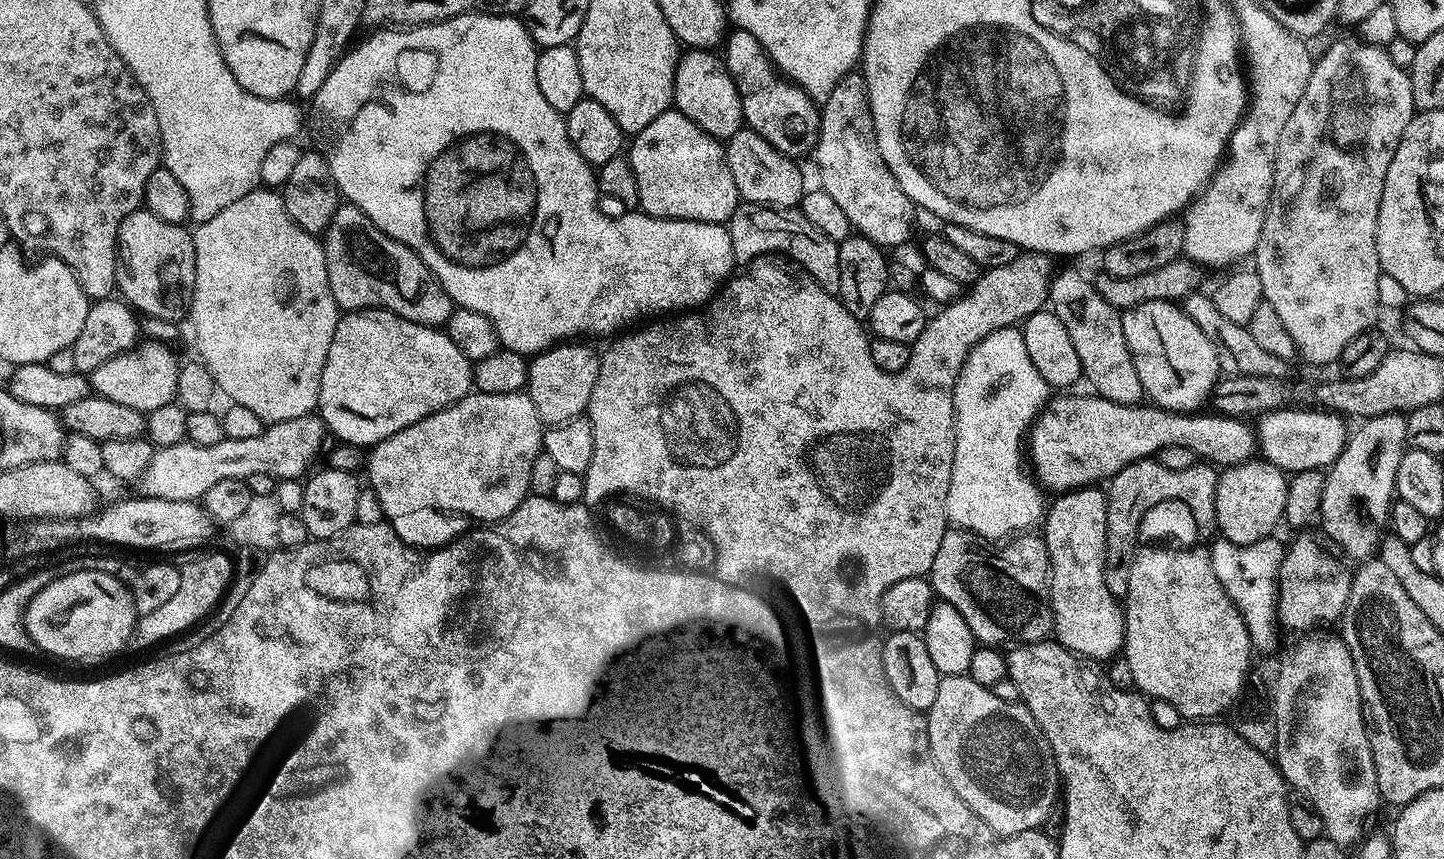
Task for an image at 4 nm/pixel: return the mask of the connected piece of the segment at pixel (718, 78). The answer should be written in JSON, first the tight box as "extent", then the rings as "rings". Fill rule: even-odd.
{"extent":[672,50,745,142],"rings":[[[688,50],[681,55],[680,61],[676,63],[672,98],[675,111],[690,118],[690,122],[694,122],[715,140],[727,142],[739,128],[745,127],[742,102],[734,86],[734,78],[730,78],[728,65],[715,51]]]}

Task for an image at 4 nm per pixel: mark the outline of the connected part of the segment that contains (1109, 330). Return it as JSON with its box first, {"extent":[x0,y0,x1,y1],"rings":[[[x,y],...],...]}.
{"extent":[1048,268,1145,404],"rings":[[[1076,268],[1060,271],[1053,277],[1048,288],[1048,304],[1050,310],[1066,326],[1066,334],[1070,334],[1070,342],[1074,342],[1074,350],[1078,354],[1080,371],[1083,379],[1095,395],[1106,398],[1115,404],[1139,404],[1145,399],[1142,382],[1138,382],[1138,370],[1134,370],[1134,362],[1130,350],[1126,346],[1126,334],[1122,334],[1122,315],[1095,286],[1091,279],[1087,280]]]}

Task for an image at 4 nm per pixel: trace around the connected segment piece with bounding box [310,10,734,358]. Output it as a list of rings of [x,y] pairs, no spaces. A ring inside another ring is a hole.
[[[477,10],[449,20],[440,20],[436,24],[408,26],[403,30],[376,30],[371,34],[373,36],[366,37],[360,45],[357,43],[349,47],[330,70],[326,82],[322,82],[315,96],[311,97],[310,124],[312,120],[312,132],[320,143],[317,144],[318,151],[330,166],[337,193],[347,203],[358,206],[358,210],[362,210],[362,214],[366,214],[366,218],[378,226],[378,230],[402,242],[407,248],[414,249],[418,258],[422,258],[424,265],[436,275],[436,281],[443,286],[446,294],[450,294],[453,305],[486,314],[494,326],[497,341],[507,351],[531,358],[555,348],[557,344],[588,338],[584,336],[611,337],[645,318],[660,318],[665,314],[684,314],[699,309],[708,304],[733,275],[732,243],[725,225],[693,220],[660,220],[639,210],[625,211],[620,214],[624,216],[616,216],[611,220],[600,209],[602,197],[596,186],[593,165],[588,164],[586,158],[578,154],[578,150],[574,150],[564,116],[554,110],[554,106],[546,102],[542,90],[538,90],[538,46],[529,36],[523,19],[512,14]]]

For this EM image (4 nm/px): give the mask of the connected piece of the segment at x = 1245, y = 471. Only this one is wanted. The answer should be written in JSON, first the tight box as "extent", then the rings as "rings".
{"extent":[1216,458,1288,544],"rings":[[[1253,458],[1241,464],[1227,465],[1216,478],[1216,526],[1223,539],[1235,544],[1249,544],[1269,539],[1276,527],[1281,527],[1286,506],[1288,476],[1269,460]]]}

